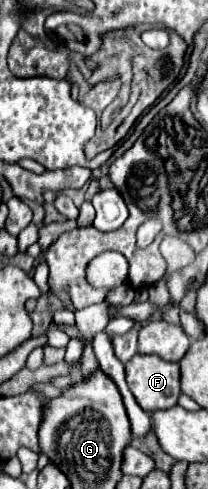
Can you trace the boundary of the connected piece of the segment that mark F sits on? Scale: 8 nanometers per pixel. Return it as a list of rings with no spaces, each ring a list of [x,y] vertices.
[[[136,354],[126,362],[126,382],[142,410],[162,410],[178,402],[180,368],[158,356]]]

